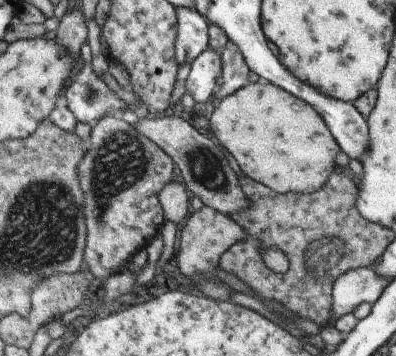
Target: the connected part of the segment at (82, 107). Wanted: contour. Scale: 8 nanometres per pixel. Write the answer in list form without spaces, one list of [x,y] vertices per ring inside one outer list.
[[[85,42],[84,46],[80,48],[80,58],[84,60],[84,66],[78,73],[78,76],[70,82],[65,90],[63,101],[70,109],[70,112],[76,117],[78,122],[93,125],[97,120],[105,117],[108,114],[119,115],[122,110],[128,109],[128,104],[124,100],[120,100],[118,96],[101,78],[94,74],[92,69],[92,52],[89,43]]]

